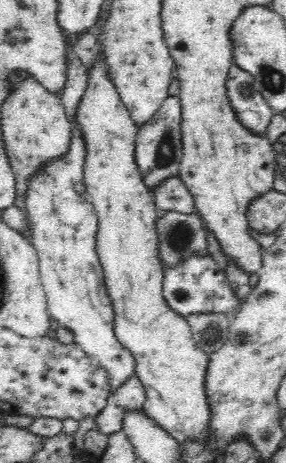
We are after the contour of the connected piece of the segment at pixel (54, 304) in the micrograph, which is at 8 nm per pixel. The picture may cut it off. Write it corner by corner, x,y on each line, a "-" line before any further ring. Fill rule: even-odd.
73,126
71,131
72,136
66,154
57,157
48,166
36,171
29,178
24,204
31,221
32,246
38,254
40,278
42,278
44,292
46,292
48,314
62,328
68,328
74,334
74,342
78,344
79,350
87,355
92,365
101,371
104,379
108,381
108,398
110,398
128,378
135,376
135,358
125,346
118,342
114,334
113,306
105,286
103,268
95,249
98,217
89,200
83,197
85,144
77,126

